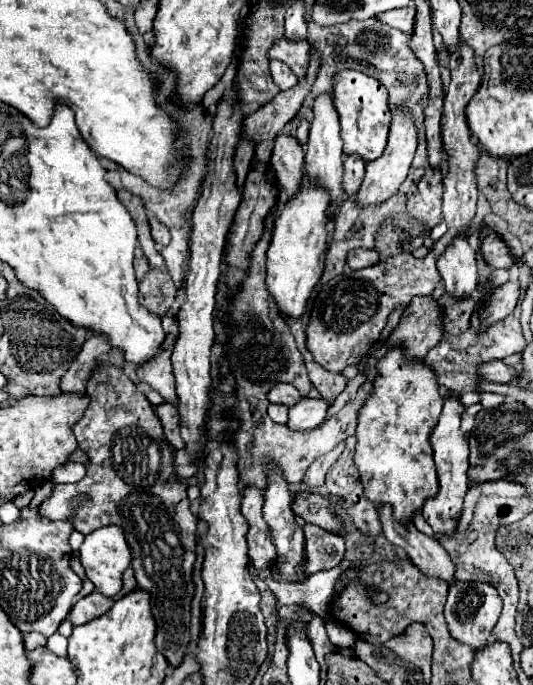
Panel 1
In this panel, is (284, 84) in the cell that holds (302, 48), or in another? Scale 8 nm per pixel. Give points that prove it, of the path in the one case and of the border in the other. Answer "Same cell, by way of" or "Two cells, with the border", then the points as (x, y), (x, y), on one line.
Two cells, with the border (270, 60), (278, 60), (284, 62), (293, 71), (293, 74), (297, 76), (298, 83)

